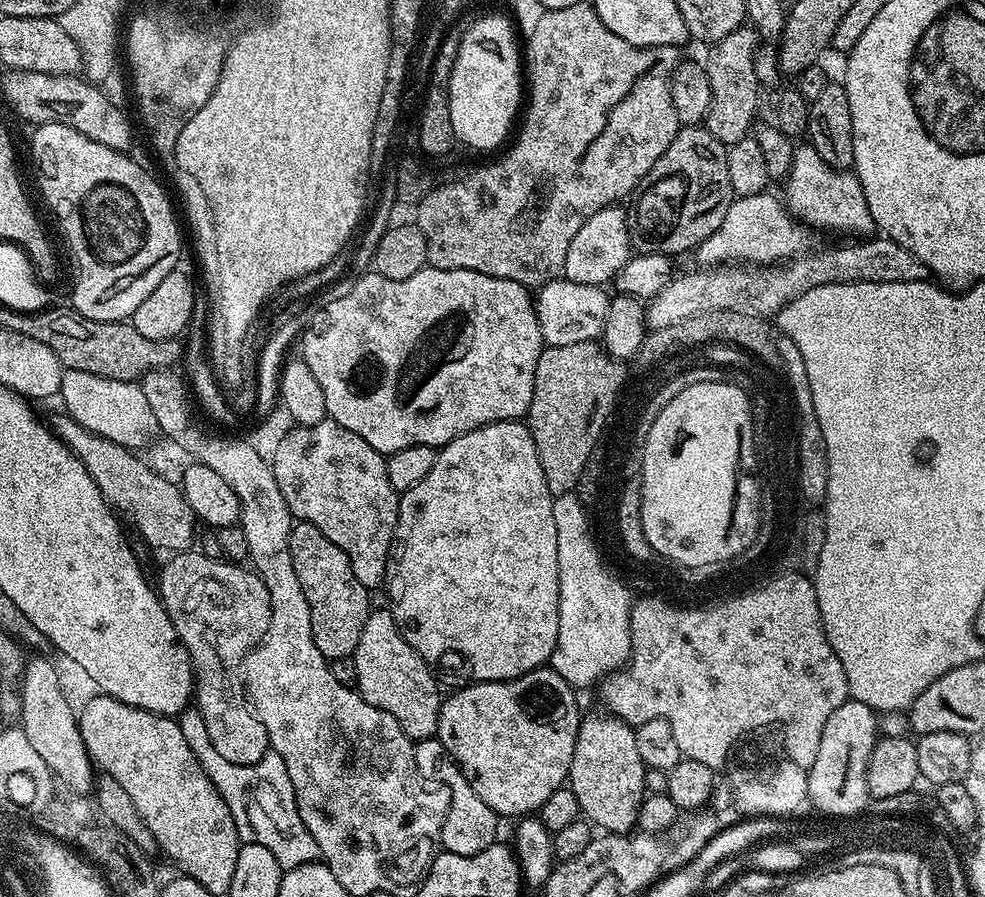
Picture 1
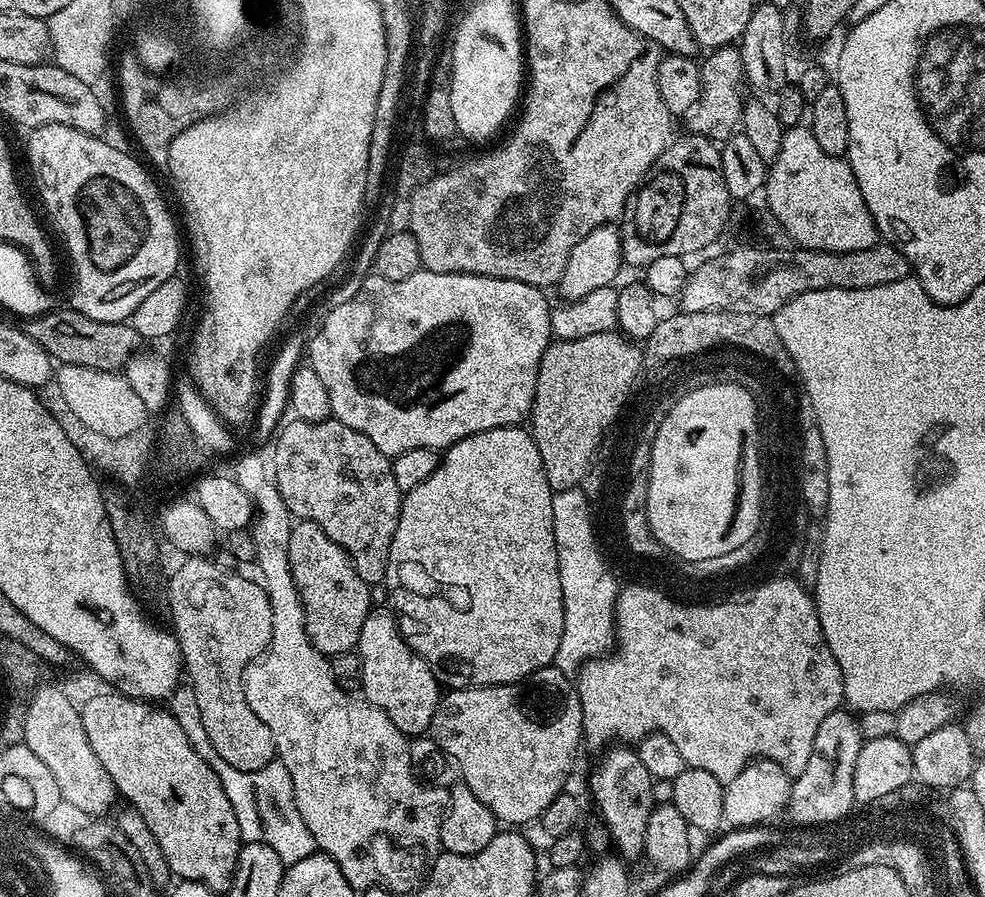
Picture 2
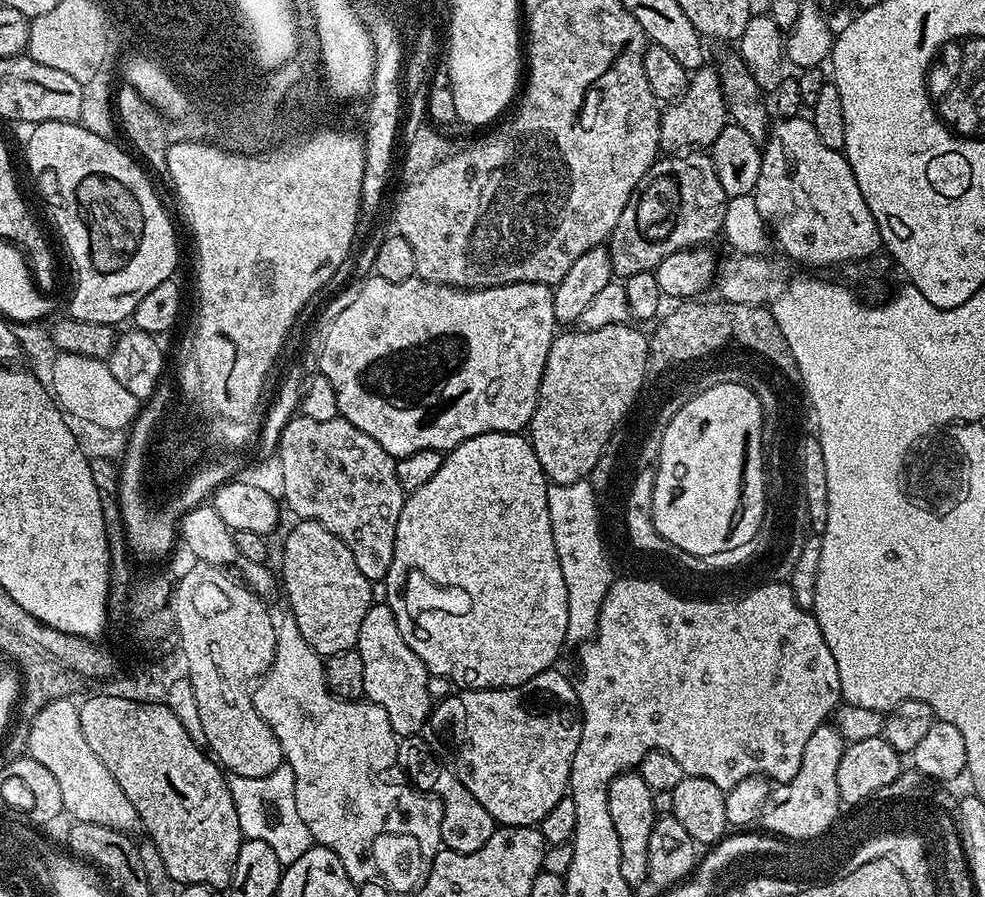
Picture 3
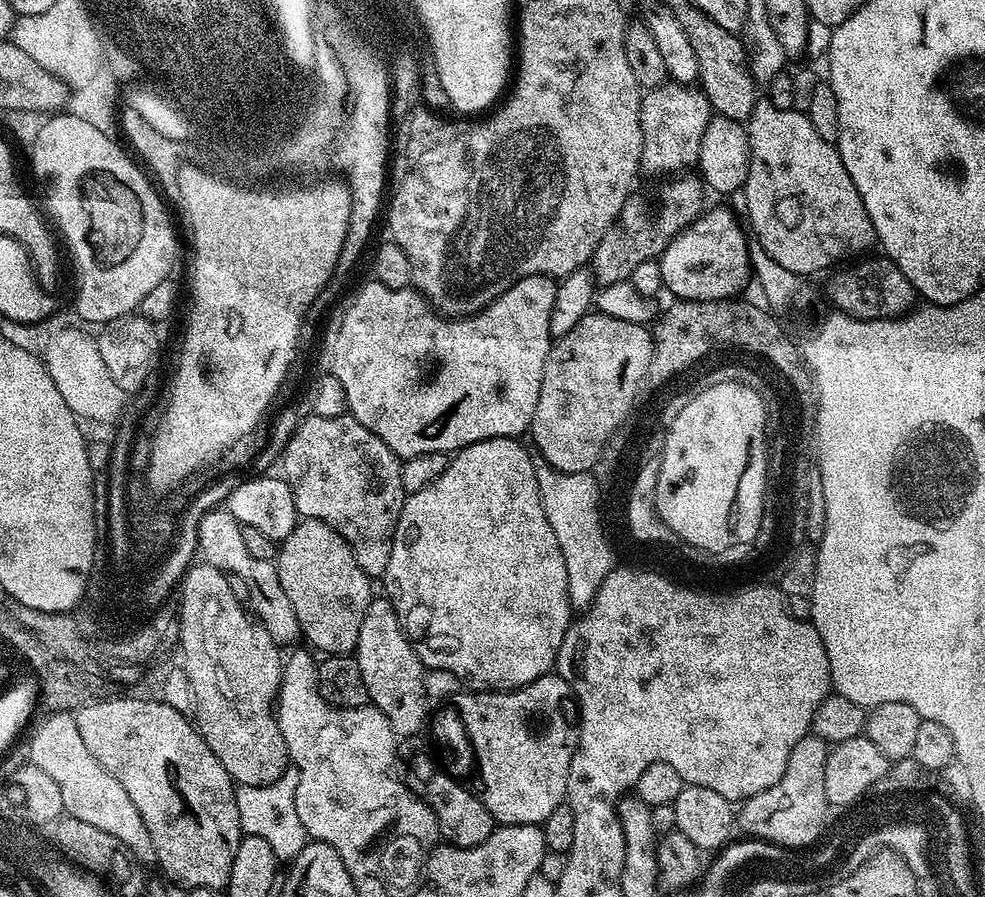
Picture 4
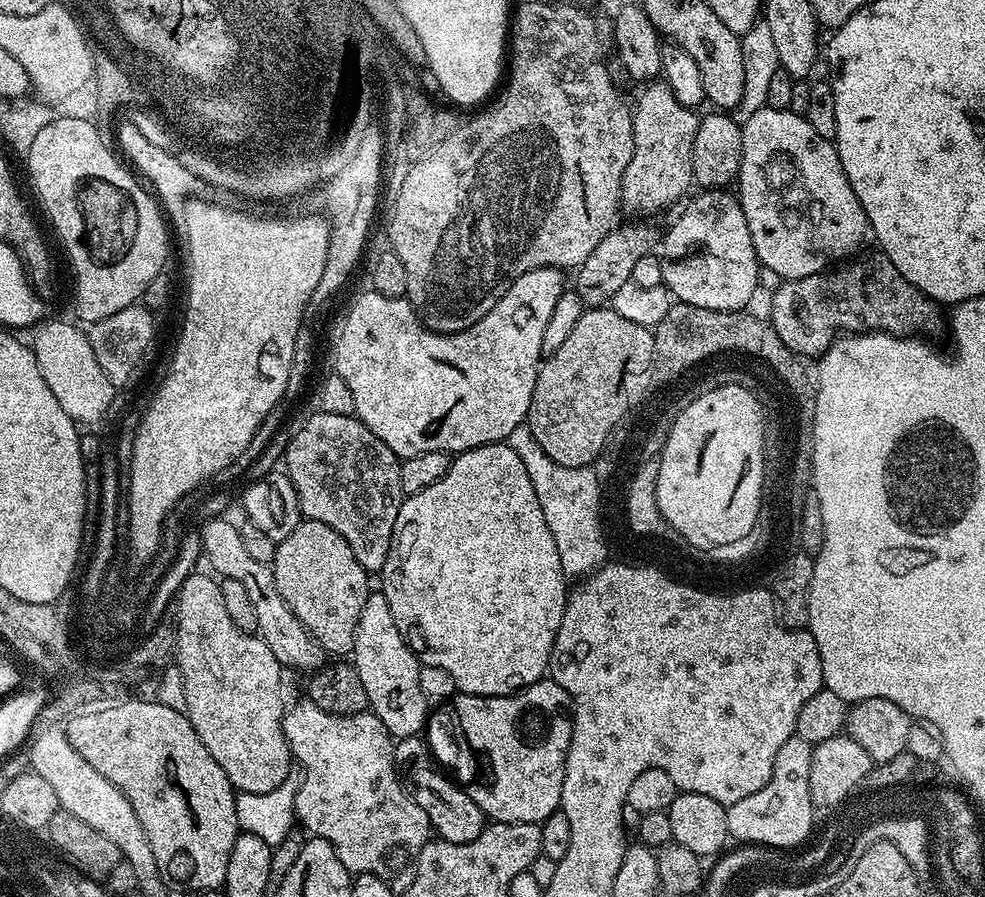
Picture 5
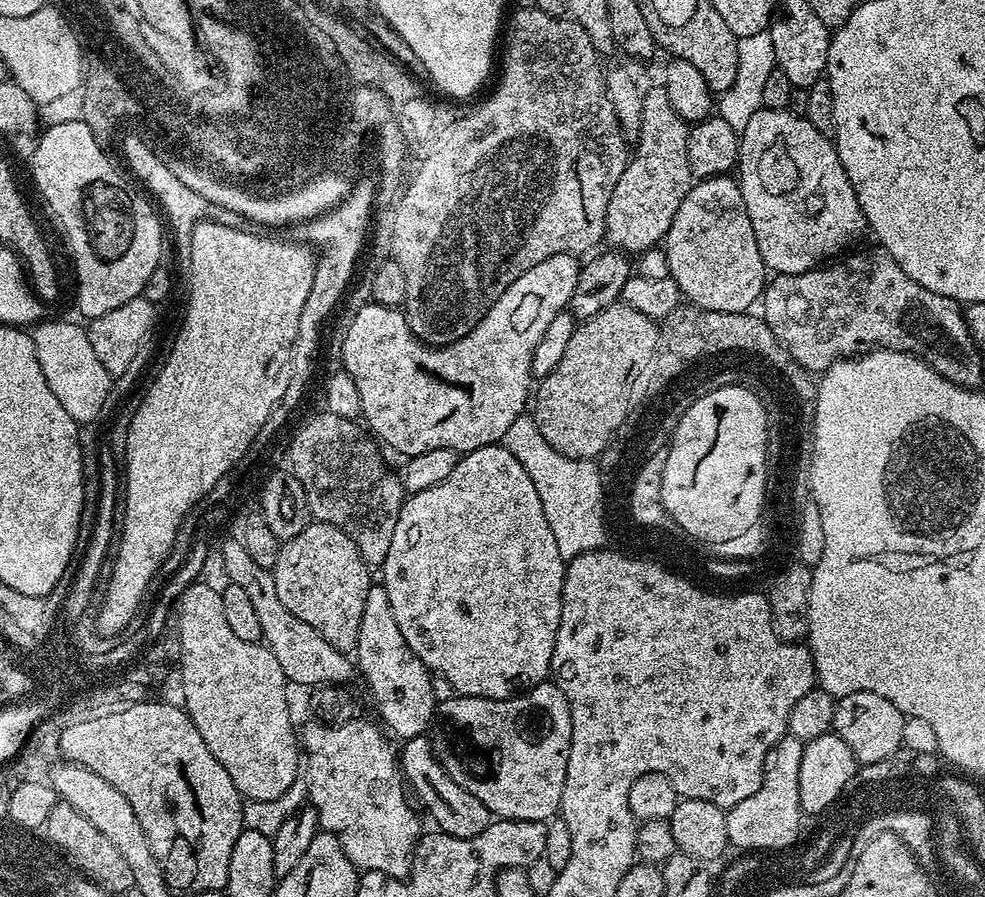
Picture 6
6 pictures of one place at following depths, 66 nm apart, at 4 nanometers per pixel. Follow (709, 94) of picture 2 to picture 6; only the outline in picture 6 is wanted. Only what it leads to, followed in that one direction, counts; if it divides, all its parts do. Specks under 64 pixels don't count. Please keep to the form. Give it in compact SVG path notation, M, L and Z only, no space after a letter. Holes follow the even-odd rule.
M656 86L643 93L641 129L634 139L634 151L628 164L624 167L622 178L614 186L610 194L610 202L606 210L606 226L604 234L613 249L625 254L639 254L648 248L657 247L674 222L674 214L678 214L678 206L682 206L682 198L692 188L694 170L690 166L690 158L686 154L689 121L680 117L678 110L670 106L670 98L663 86Z

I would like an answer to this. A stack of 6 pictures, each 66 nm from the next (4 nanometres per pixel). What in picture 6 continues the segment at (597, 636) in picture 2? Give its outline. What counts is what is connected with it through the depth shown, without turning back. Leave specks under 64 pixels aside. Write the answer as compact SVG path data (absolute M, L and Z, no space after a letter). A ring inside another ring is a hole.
M528 414L514 418L502 443L506 450L510 450L510 454L514 454L514 458L518 458L518 462L522 462L522 470L530 474L530 482L534 482L534 490L538 490L546 522L550 522L550 530L554 530L558 554L562 554L565 562L573 560L578 554L599 548L600 504L606 500L599 463L558 454L558 450L554 450L554 446L542 438L542 430L538 430L535 419Z

